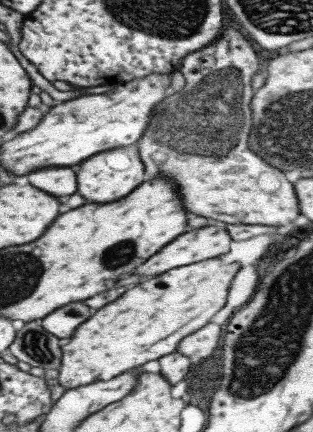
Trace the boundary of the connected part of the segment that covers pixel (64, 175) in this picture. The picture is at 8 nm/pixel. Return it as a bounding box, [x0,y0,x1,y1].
[26,167,77,197]

